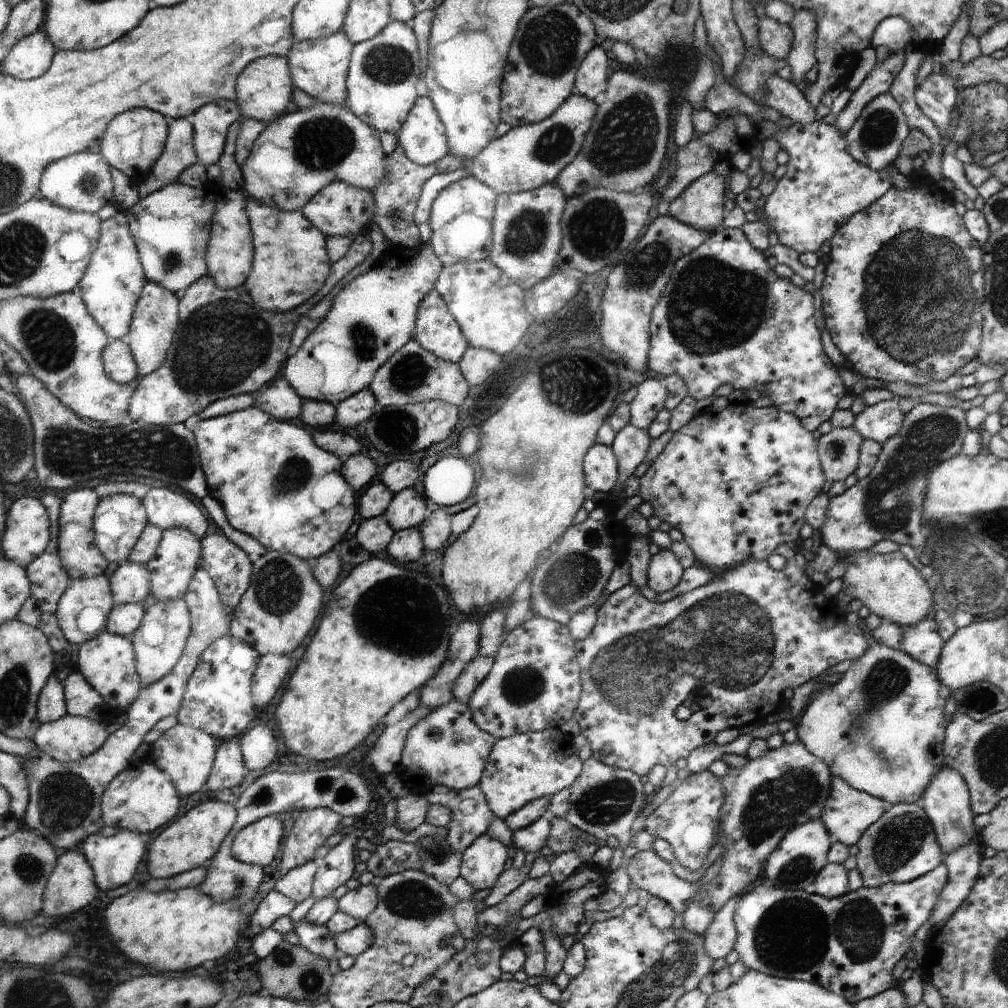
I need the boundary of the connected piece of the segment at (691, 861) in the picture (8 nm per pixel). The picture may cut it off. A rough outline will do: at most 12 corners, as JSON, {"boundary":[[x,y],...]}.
{"boundary":[[689,774],[645,818],[687,870],[703,868],[723,782]]}

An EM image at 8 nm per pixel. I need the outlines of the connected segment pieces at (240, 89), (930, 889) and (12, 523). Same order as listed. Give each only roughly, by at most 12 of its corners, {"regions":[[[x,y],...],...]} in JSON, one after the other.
{"regions":[[[263,58],[237,84],[243,118],[275,124],[295,100],[291,62]],[[951,872],[839,898],[759,884],[747,970],[879,996]],[[39,498],[11,508],[3,552],[29,566],[51,544],[51,514]]]}

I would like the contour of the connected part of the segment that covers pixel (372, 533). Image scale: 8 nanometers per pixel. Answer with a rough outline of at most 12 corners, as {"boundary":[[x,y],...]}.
{"boundary":[[387,516],[365,520],[359,544],[375,554],[395,540]]}

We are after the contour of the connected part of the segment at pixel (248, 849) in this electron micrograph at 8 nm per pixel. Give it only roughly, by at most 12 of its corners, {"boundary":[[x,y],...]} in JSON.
{"boundary":[[265,816],[237,832],[231,856],[263,868],[277,858],[283,824]]}

